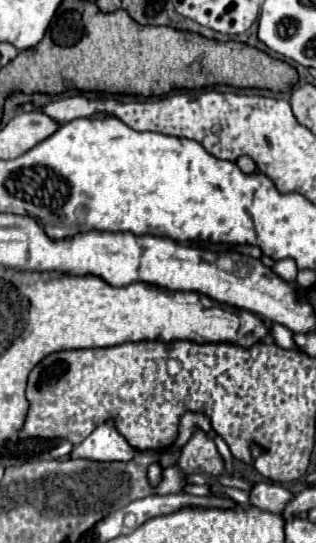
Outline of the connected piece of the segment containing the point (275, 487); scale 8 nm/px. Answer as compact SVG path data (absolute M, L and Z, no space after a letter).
M255 482L249 494L251 494L251 504L255 508L273 512L273 514L279 514L281 508L285 508L289 498L293 496L281 484L275 484L275 482Z

